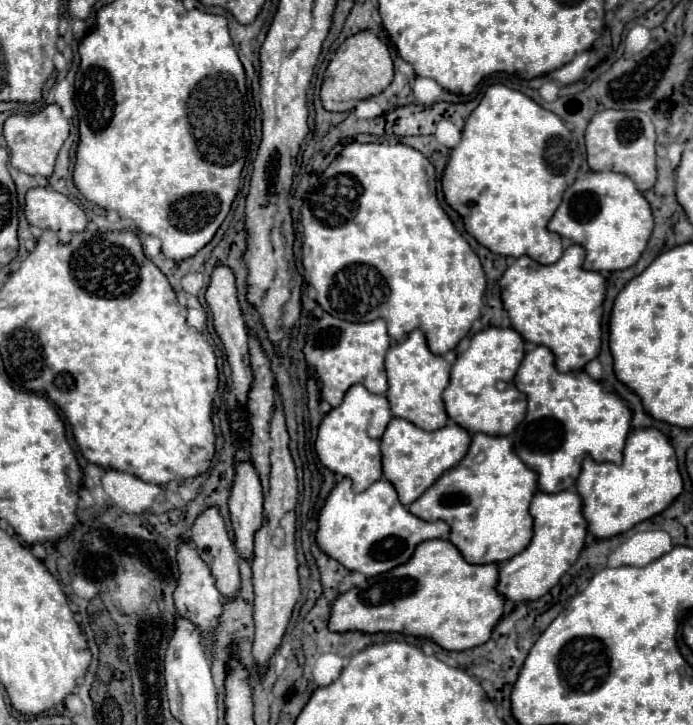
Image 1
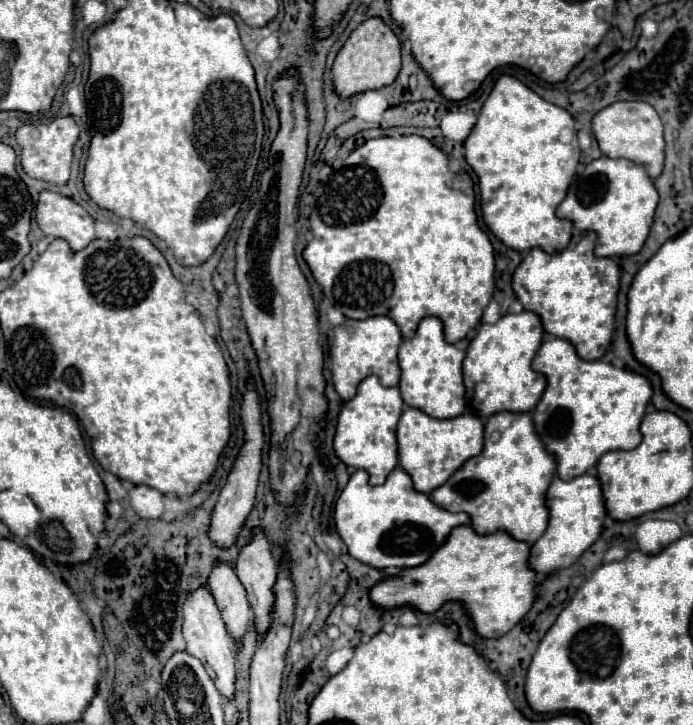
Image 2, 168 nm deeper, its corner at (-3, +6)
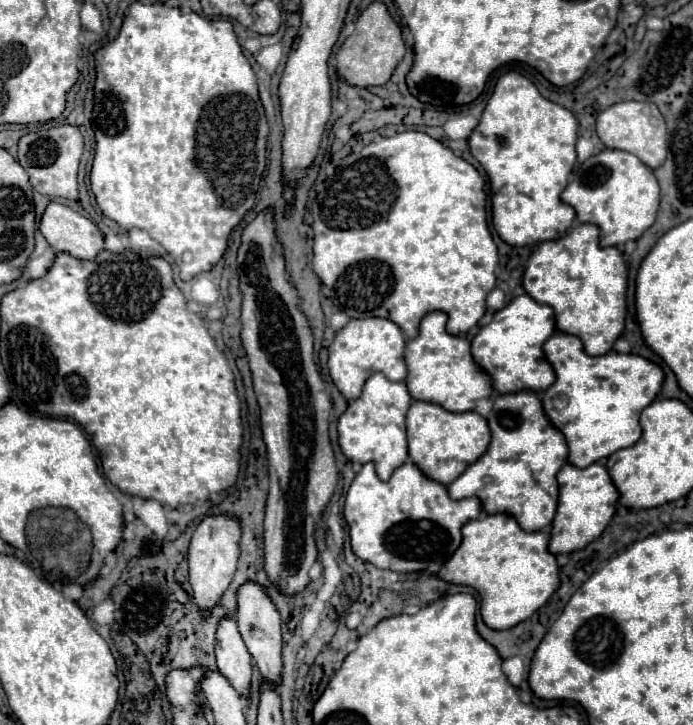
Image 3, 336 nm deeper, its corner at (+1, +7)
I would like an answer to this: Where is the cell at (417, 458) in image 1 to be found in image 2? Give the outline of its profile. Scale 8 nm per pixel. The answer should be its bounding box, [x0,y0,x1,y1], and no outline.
[397,408,483,492]

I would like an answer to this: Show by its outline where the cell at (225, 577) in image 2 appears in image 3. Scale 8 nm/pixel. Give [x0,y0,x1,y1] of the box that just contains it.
[215,617,251,697]

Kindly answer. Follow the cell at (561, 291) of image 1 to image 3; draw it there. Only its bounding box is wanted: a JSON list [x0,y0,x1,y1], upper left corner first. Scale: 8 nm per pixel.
[523,223,627,357]

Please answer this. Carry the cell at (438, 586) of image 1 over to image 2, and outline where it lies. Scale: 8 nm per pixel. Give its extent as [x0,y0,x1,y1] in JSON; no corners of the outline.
[371,524,537,638]

